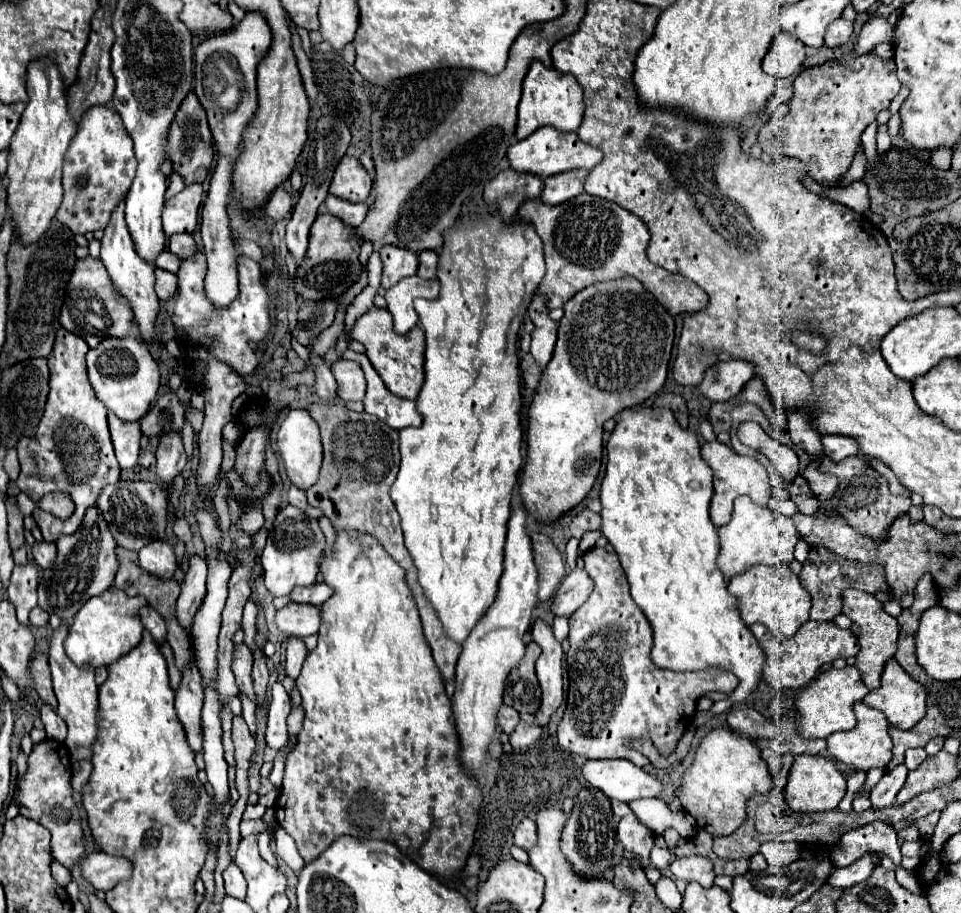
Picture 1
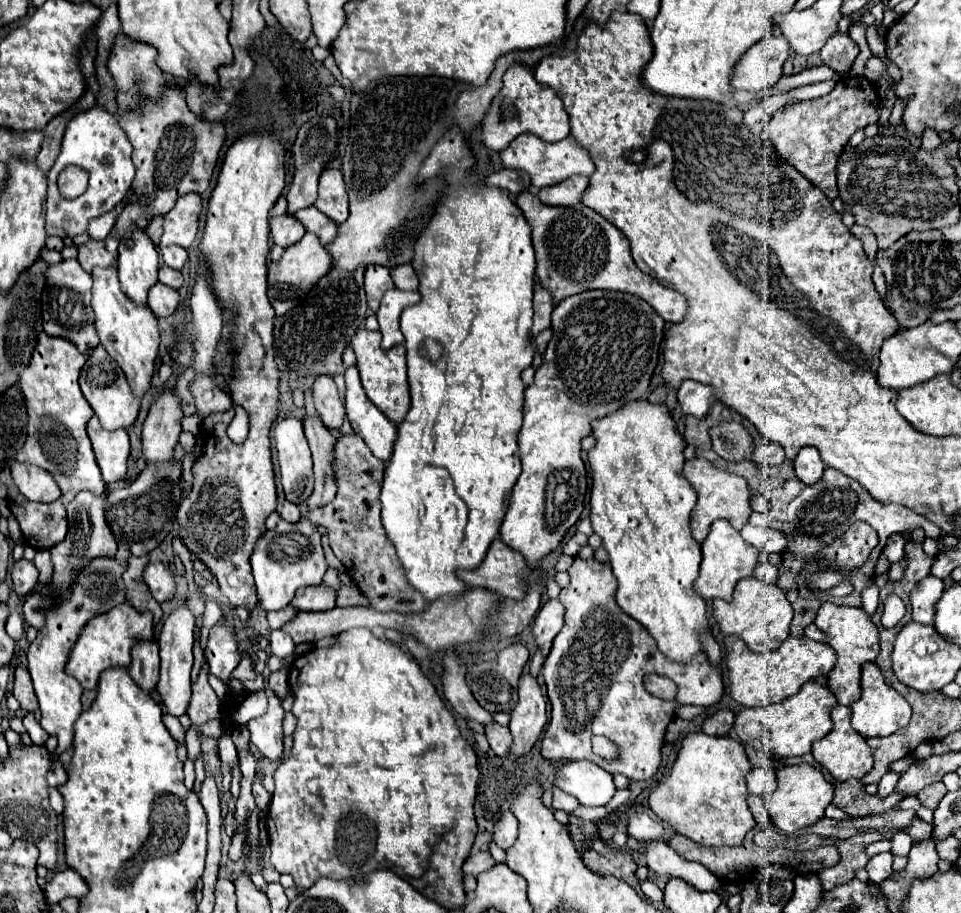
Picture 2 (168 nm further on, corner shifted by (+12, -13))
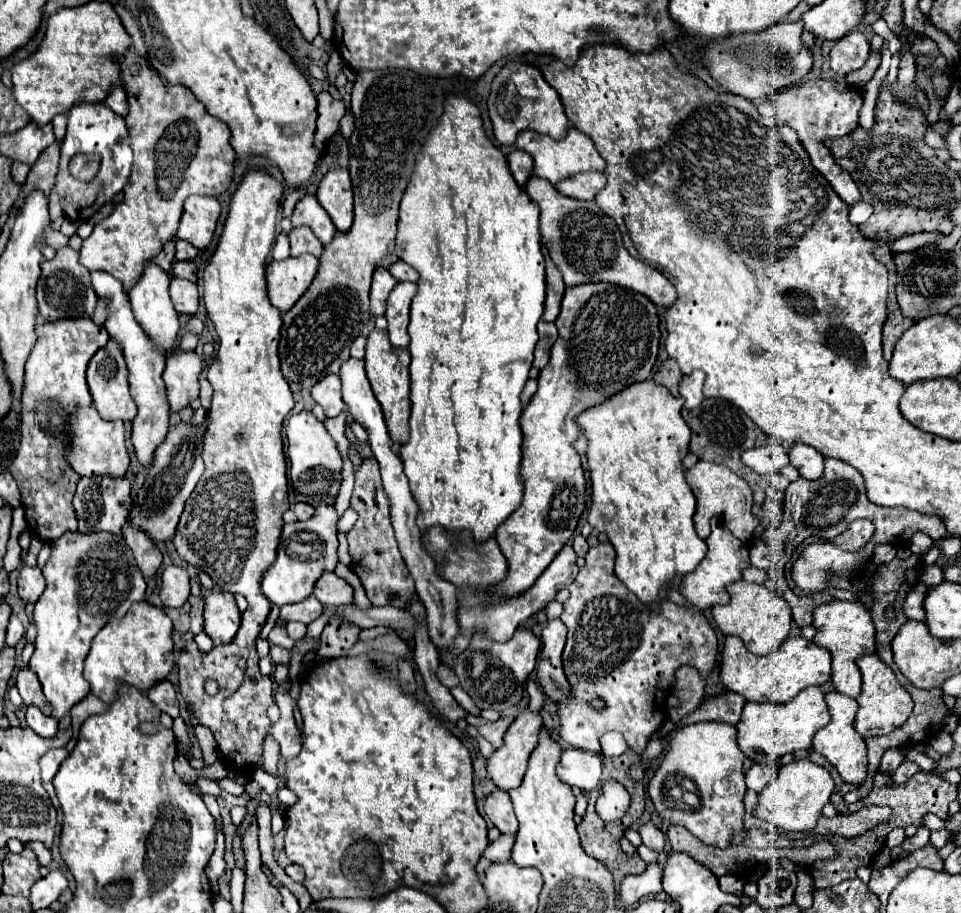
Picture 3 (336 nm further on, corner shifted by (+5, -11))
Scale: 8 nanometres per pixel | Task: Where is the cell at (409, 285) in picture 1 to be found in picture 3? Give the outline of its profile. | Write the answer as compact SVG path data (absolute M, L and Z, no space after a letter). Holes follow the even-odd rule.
M400 282L388 296L388 334L390 344L396 348L408 348L410 336L408 336L408 322L410 322L410 302L416 294L414 282Z

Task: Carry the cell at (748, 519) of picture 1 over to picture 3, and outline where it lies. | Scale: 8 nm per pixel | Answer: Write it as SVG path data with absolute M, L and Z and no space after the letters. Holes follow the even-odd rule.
M721 517L712 518L711 533L706 538L708 544L708 552L704 556L704 560L698 564L698 568L692 574L686 574L682 578L682 596L696 606L698 610L706 610L714 604L726 604L728 602L728 594L726 594L726 586L730 582L736 582L742 578L742 570L750 566L748 562L748 546L744 542L740 542L738 538L734 538L732 534L728 534L726 530L720 528L719 522Z

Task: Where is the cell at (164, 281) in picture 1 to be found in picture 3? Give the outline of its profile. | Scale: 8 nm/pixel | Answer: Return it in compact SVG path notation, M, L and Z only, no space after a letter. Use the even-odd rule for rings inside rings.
M172 278L170 280L170 298L178 314L194 316L198 312L198 286L190 280Z

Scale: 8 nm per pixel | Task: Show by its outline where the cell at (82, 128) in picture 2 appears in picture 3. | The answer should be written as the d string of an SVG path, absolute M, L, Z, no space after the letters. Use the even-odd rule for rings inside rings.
M76 102L68 112L68 128L62 142L62 156L60 156L60 172L56 178L56 192L60 196L62 212L72 222L84 222L92 218L106 202L114 198L114 194L122 192L122 188L128 182L130 168L132 168L132 148L128 138L126 122L120 114L112 112L104 102L90 104L90 102ZM74 154L100 154L102 166L92 182L80 182L68 172L68 162Z

